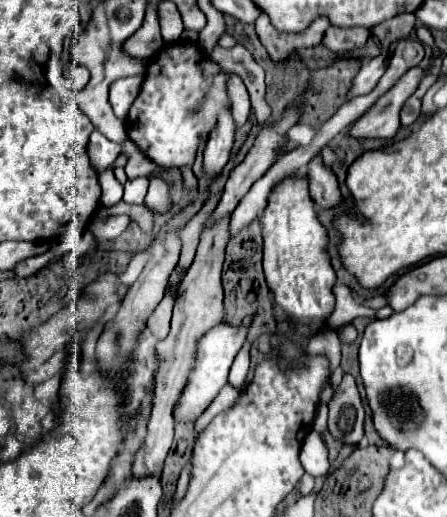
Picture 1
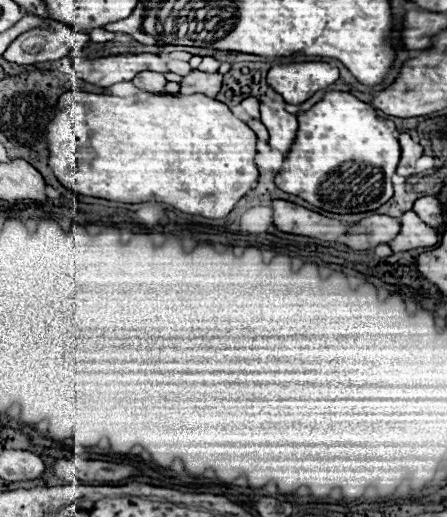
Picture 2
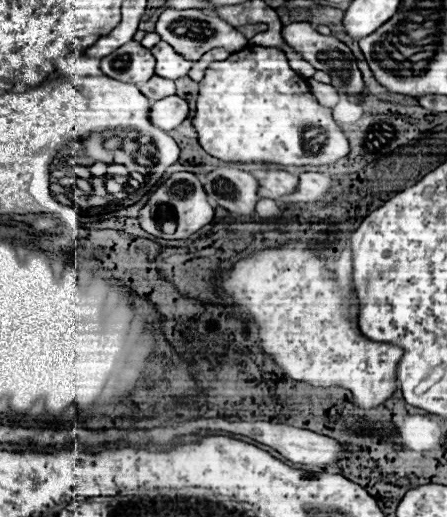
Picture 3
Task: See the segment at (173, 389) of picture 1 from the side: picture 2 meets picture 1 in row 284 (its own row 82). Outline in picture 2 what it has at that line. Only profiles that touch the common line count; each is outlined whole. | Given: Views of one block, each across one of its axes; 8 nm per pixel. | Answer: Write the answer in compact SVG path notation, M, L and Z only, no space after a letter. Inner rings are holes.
M192 70L190 74L186 74L182 78L182 82L180 82L180 94L200 92L200 94L206 94L206 96L214 98L220 92L220 86L222 86L222 74L220 72L208 74L208 72Z

